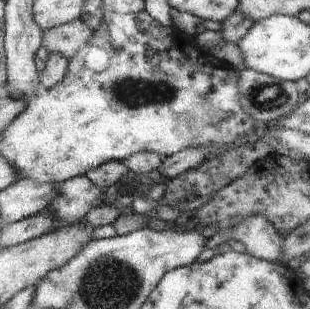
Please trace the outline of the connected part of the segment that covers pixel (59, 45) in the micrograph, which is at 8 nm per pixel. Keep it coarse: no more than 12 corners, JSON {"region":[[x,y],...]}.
{"region":[[81,17],[45,31],[44,45],[71,59],[94,29]]}

